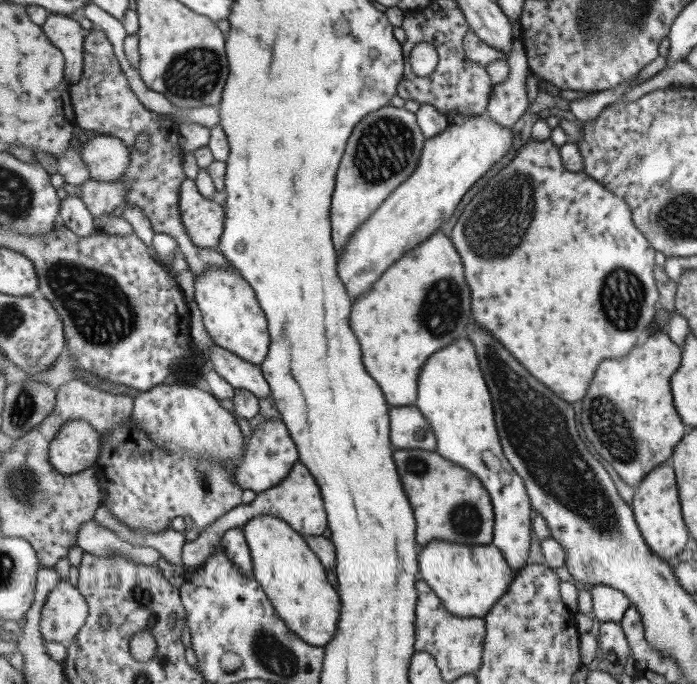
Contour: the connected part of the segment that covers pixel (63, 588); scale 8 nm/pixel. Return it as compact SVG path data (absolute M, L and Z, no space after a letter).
M61 580L42 608L42 637L49 642L63 642L69 647L89 615L90 606L85 595L70 581Z

